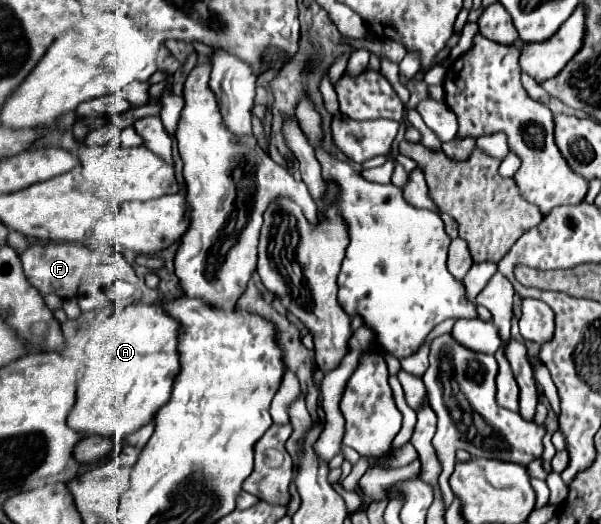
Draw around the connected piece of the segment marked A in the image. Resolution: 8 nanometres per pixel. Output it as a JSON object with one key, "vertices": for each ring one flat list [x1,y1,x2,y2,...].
{"vertices":[[130,304,116,308,116,312,102,322,90,336,86,344,86,372,78,382,76,406,68,416,68,426,82,436,108,436,122,442,140,426,152,422,154,414,170,400,170,390,174,378,180,372,180,336,182,324,166,312,162,304]]}

